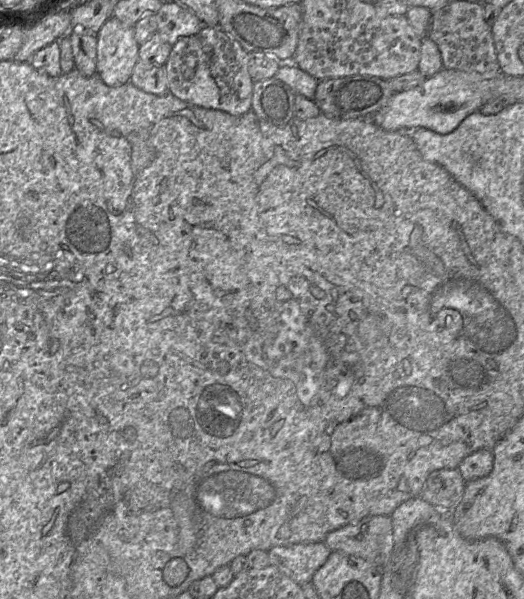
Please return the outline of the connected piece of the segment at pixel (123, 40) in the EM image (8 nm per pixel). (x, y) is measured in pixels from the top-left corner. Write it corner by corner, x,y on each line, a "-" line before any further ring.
112,16
96,33
96,73
110,87
130,82
133,68
139,60
140,45
134,37
133,27

